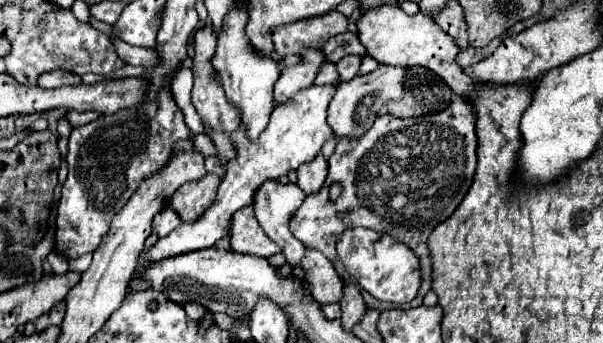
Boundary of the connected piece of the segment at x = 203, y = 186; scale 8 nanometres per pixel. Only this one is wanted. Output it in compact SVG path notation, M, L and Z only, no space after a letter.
M206 175L200 181L190 181L184 183L172 197L170 205L176 209L176 213L180 215L180 219L184 223L192 223L196 221L216 199L216 191L220 185L220 177L218 175Z

